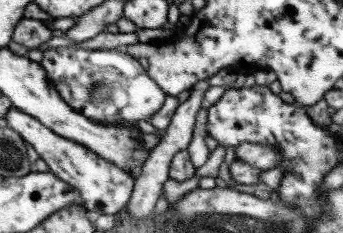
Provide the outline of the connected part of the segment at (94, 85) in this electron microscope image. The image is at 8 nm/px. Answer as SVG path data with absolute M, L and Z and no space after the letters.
M61 46L48 48L43 51L43 58L39 62L47 73L48 79L63 101L70 105L77 113L87 119L106 125L137 126L138 120L149 119L166 100L167 95L146 73L143 65L122 49L88 50L76 46Z

